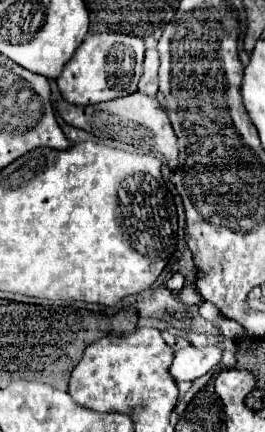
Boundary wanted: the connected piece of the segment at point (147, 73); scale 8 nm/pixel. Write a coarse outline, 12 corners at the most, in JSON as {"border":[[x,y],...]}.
{"border":[[146,50],[138,92],[158,94],[158,52]]}

